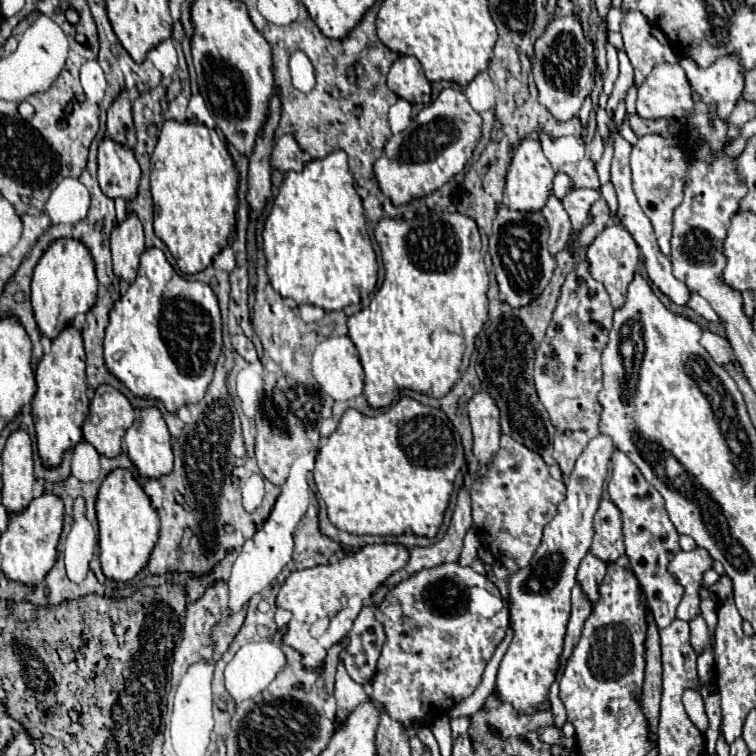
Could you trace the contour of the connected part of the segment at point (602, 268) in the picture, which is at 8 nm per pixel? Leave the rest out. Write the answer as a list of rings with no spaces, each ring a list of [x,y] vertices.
[[[614,222],[614,224],[606,226],[604,232],[600,232],[594,238],[594,242],[588,246],[586,260],[588,260],[588,266],[590,266],[592,278],[598,280],[598,282],[602,282],[604,288],[608,290],[608,294],[612,298],[614,310],[616,308],[622,308],[624,306],[624,300],[626,300],[628,284],[632,282],[632,276],[640,268],[640,248],[634,242],[632,234],[620,222]]]

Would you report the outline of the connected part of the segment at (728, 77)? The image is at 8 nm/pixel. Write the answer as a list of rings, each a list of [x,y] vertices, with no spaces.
[[[738,56],[718,58],[708,68],[698,68],[690,58],[680,60],[686,70],[688,82],[704,104],[716,106],[716,116],[724,116],[724,120],[732,114],[740,92],[744,88],[744,72]]]

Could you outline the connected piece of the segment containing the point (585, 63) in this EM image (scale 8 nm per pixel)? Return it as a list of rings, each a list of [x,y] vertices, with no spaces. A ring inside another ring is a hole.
[[[574,16],[554,18],[546,34],[542,34],[542,38],[536,40],[532,66],[534,66],[534,80],[538,86],[538,100],[554,114],[554,118],[570,120],[572,116],[576,116],[584,98],[592,92],[594,88],[594,78],[592,78],[594,54],[592,52],[594,52],[592,42],[584,38],[580,22]],[[554,52],[560,58],[558,66],[550,62],[550,56]]]

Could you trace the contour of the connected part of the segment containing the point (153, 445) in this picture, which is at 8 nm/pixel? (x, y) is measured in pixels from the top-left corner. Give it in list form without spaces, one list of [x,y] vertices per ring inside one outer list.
[[[152,404],[140,410],[136,422],[126,432],[126,450],[138,472],[148,478],[160,478],[172,470],[170,432],[162,412]]]

